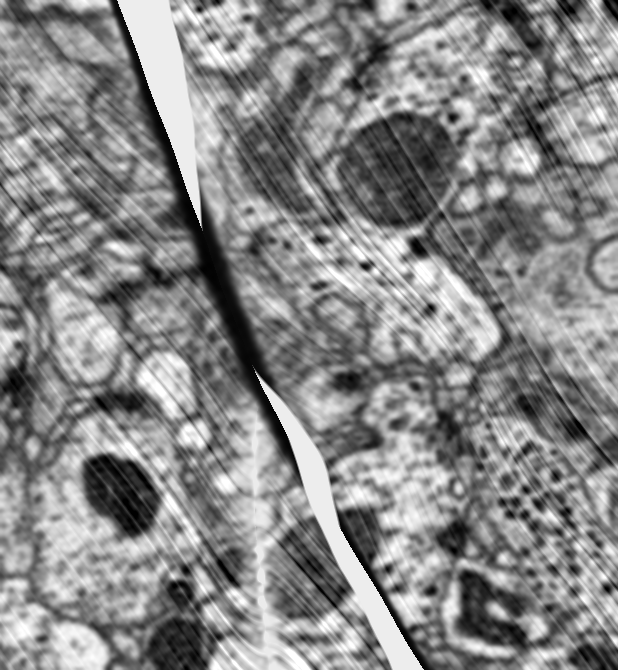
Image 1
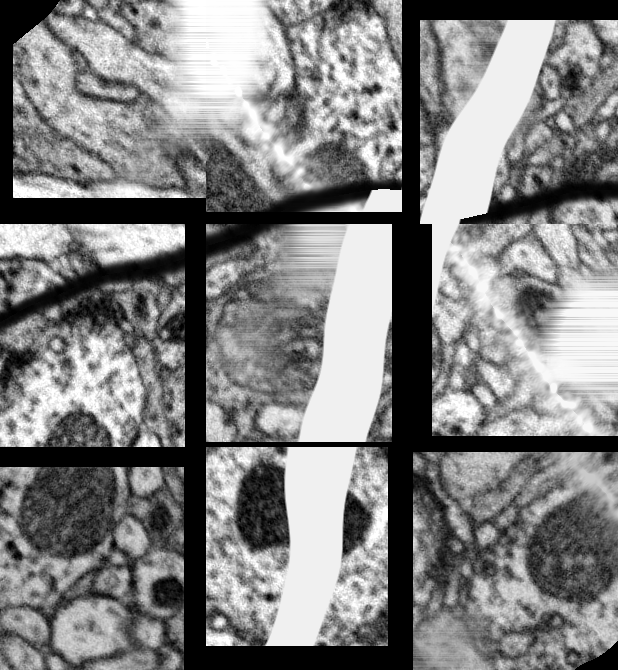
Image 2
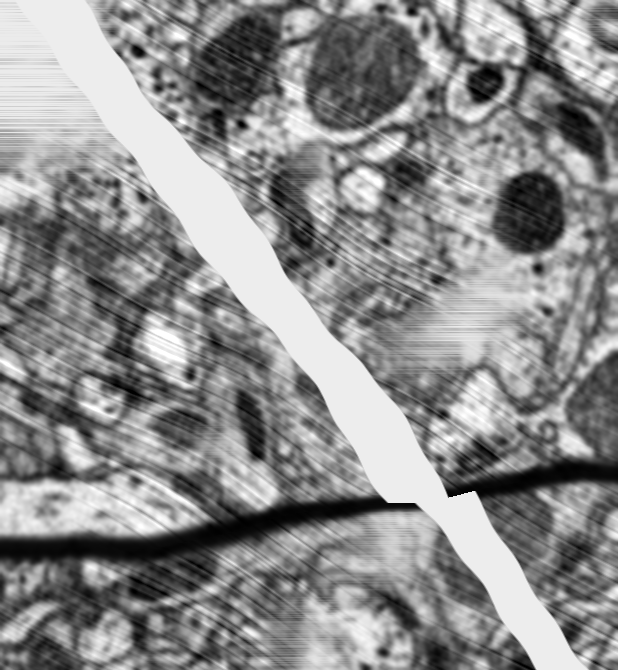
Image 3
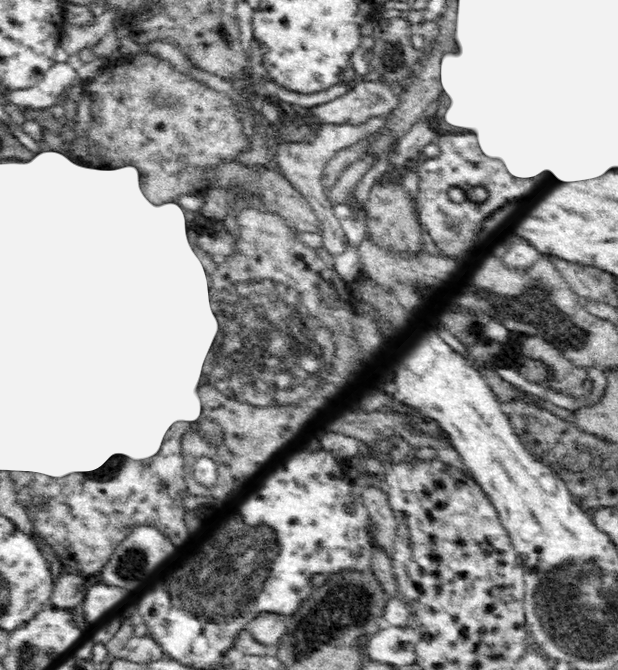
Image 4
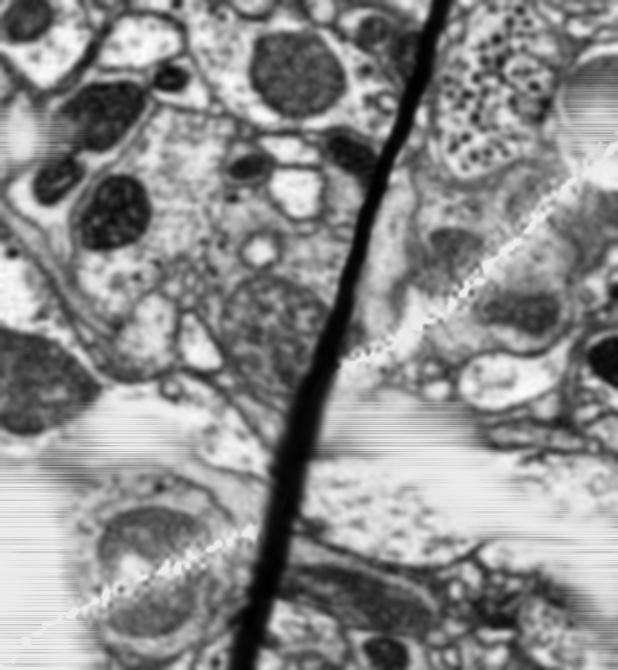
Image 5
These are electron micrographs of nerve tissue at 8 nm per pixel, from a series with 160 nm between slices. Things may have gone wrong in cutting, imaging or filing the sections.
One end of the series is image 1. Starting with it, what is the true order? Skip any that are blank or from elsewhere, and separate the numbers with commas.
1, 2, 4, 3, 5

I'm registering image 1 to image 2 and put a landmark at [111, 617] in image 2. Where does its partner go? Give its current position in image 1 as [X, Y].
[195, 659]

